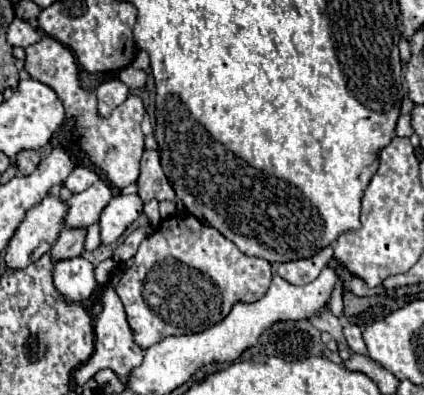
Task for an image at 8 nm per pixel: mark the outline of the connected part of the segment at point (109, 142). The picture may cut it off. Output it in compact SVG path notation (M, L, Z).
M44 35L38 43L26 47L26 61L24 69L28 75L50 89L58 95L58 99L64 105L66 117L74 119L74 131L78 133L78 147L90 157L90 161L102 169L108 177L108 181L122 189L130 183L136 183L138 173L140 173L140 157L144 153L144 133L140 131L140 123L144 117L144 103L138 95L128 95L128 99L118 105L108 119L98 113L98 99L94 91L88 91L80 85L78 79L78 65L72 55L72 51L62 45L60 41Z

